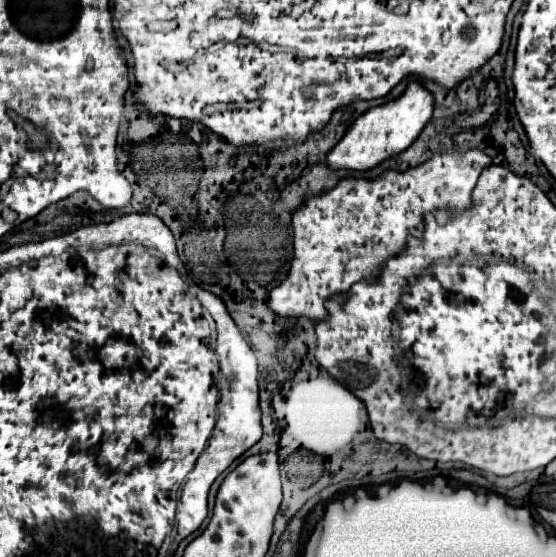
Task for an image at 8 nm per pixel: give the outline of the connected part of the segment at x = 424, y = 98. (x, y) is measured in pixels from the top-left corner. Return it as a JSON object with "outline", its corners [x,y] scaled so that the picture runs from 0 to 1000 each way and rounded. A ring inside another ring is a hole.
{"outline":[[[739,147],[732,162],[707,183],[660,197],[631,223],[617,251],[588,276],[592,305],[667,305],[685,291],[728,273],[757,241],[779,205],[779,172],[757,151]]]}

